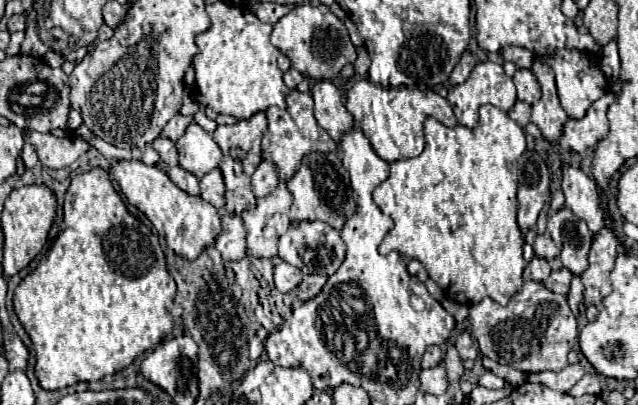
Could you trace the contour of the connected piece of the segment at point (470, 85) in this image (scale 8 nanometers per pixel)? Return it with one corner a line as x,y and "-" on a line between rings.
485,61
485,63
477,63
475,69
471,71
469,79
461,85
455,85
449,95
447,95
447,101
449,105
453,107
455,111
455,117
461,125
473,129
477,125
477,109
485,103
491,103
503,111
509,111
515,101
517,101
517,93
515,93
515,85
513,85
513,79
505,75
503,67
497,65
497,63
491,63
491,61

